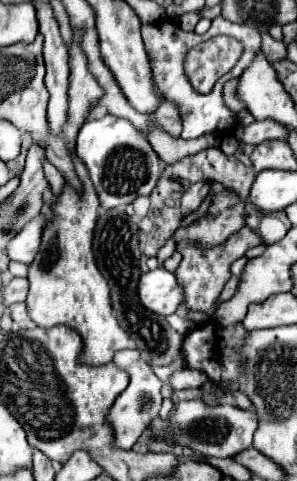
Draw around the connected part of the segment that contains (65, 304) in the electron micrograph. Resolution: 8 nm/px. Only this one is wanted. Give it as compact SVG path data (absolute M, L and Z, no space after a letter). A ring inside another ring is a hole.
M71 151L71 155L73 155L73 163L75 163L75 171L77 171L77 175L79 175L79 179L83 181L83 185L85 185L85 193L83 193L83 197L79 197L71 187L67 187L65 185L65 189L63 189L63 195L59 197L59 201L57 201L57 205L53 205L53 217L51 217L51 221L47 223L47 229L45 229L45 233L43 233L43 243L41 243L41 249L39 249L39 253L37 253L37 257L35 257L35 261L31 263L31 267L29 267L29 283L31 283L31 287L29 287L29 295L27 295L27 309L29 309L29 317L35 321L35 325L37 327L43 327L43 329L49 329L49 327L55 327L55 325L67 325L69 329L73 329L73 331L77 331L79 335L81 335L81 341L83 341L83 351L81 351L81 355L79 355L79 363L87 363L87 365L107 365L107 363L111 363L113 361L113 355L115 355L115 351L121 351L121 349L127 349L127 347L135 347L135 343L131 341L131 337L127 337L127 333L121 329L121 325L115 321L115 315L113 315L113 309L111 309L111 299L109 299L109 285L107 285L107 281L105 281L105 277L99 273L99 269L97 269L97 265L95 265L95 257L93 257L93 251L91 251L91 241L93 241L93 229L95 229L95 221L97 221L97 209L99 209L99 197L97 197L97 193L95 193L95 189L93 189L93 185L91 185L91 181L89 181L89 175L87 175L87 169L85 169L85 165L75 157L75 153Z

